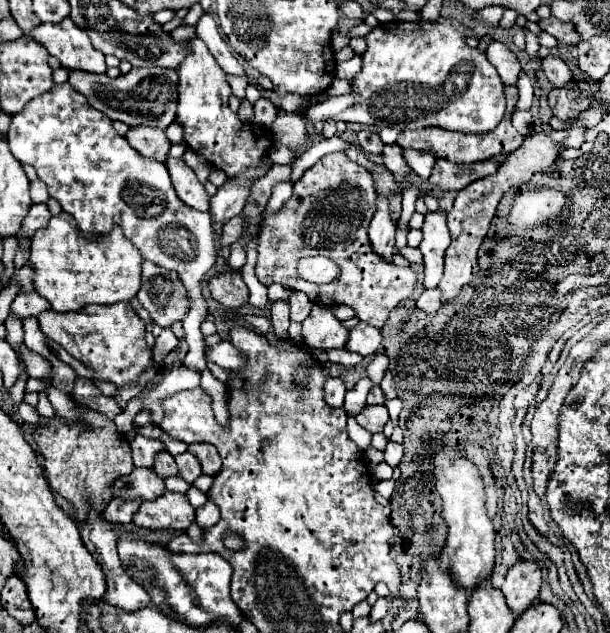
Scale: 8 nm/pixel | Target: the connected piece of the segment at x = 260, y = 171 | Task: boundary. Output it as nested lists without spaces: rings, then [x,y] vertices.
[[[267,158],[267,166],[261,166],[261,168],[257,168],[257,170],[247,170],[245,174],[237,176],[237,178],[231,180],[231,182],[225,182],[227,176],[225,176],[221,170],[213,168],[213,170],[211,170],[211,176],[209,176],[209,182],[215,184],[217,188],[221,186],[221,188],[217,190],[217,194],[211,198],[209,214],[211,214],[213,222],[229,222],[231,218],[239,216],[241,210],[243,210],[243,206],[245,206],[245,200],[247,200],[247,196],[249,196],[251,184],[253,184],[257,178],[261,178],[261,176],[265,174],[265,170],[271,168],[271,164],[273,164],[273,162]]]

